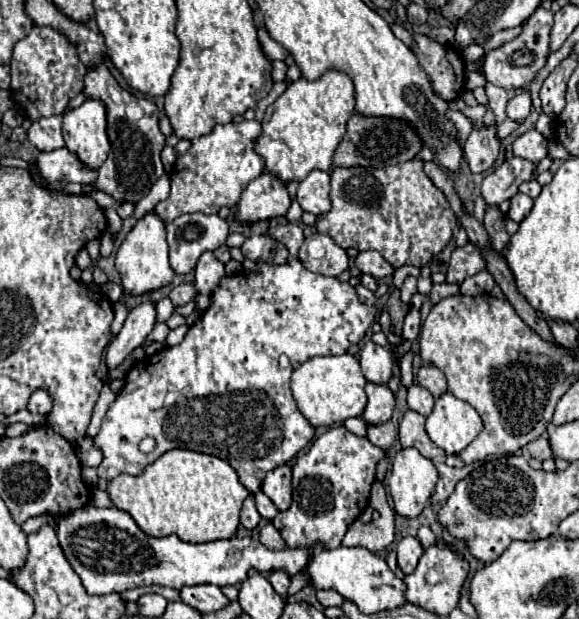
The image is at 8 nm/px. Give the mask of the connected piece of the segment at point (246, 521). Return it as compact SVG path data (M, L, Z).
M248 495L244 505L242 505L242 513L240 513L240 523L246 527L246 529L256 529L258 523L260 523L260 513L256 511L256 505L254 505L254 495Z

